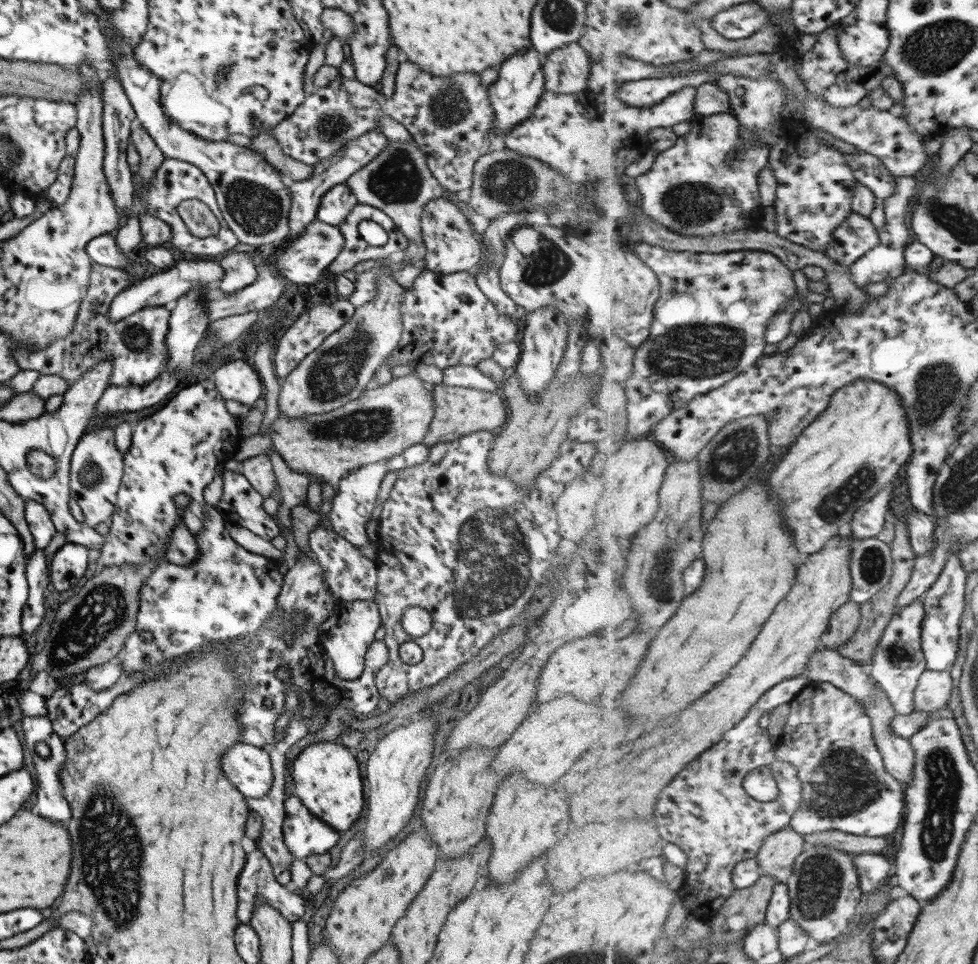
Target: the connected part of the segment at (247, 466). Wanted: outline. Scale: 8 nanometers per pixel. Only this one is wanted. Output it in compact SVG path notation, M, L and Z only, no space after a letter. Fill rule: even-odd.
M265 452L242 460L239 471L261 497L273 496L273 492L278 492L272 464Z

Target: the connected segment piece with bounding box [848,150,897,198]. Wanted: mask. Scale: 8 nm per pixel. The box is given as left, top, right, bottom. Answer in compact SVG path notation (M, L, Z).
M861 150L854 154L849 153L848 156L856 179L868 186L877 198L894 195L897 176L877 156Z

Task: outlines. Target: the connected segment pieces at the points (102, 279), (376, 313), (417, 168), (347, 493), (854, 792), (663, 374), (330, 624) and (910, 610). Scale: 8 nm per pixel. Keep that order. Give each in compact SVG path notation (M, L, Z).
M92 262L89 284L70 333L65 338L52 340L45 348L34 353L15 349L13 359L17 367L21 370L35 370L40 375L57 375L65 378L67 387L71 387L87 369L109 357L113 363L113 372L107 377L107 387L140 386L152 382L165 371L165 362L169 358L164 338L169 330L170 312L163 306L144 306L115 322L111 322L108 317L113 298L134 283L123 269Z
M394 274L381 275L376 288L377 293L371 301L355 308L348 322L331 333L287 376L280 378L278 414L283 414L287 420L307 414L321 414L360 397L366 384L401 338L398 308L404 289L396 283Z
M411 139L408 143L387 140L386 147L381 154L354 172L345 183L355 195L358 203L368 204L385 213L408 240L404 250L404 260L409 258L409 264L424 266L424 244L420 235L420 216L423 207L435 198L439 198L447 191L432 175L426 164L426 158L420 152L416 142Z
M422 443L413 444L413 446L405 448L402 453L395 454L395 456L387 460L366 464L341 477L337 484L337 493L333 496L333 500L331 500L331 508L326 514L330 528L353 546L365 546L368 544L370 541L365 534L364 524L370 519L375 506L375 498L379 491L379 482L381 482L383 475L390 470L399 471L406 467L420 465L427 459L428 455L428 446Z
M811 681L791 707L784 736L776 745L776 758L797 767L805 797L789 826L803 836L843 830L869 837L894 837L907 817L905 785L886 769L864 704L831 682Z
M643 242L636 243L632 249L661 279L661 296L656 304L651 336L636 348L631 375L622 379L629 401L628 420L622 426L622 438L627 441L648 437L652 428L674 410L752 369L765 355L766 334L772 318L788 309L797 294L793 270L771 252L749 249L722 253L677 252Z
M373 600L338 602L329 616L318 626L318 641L332 662L337 679L355 680L363 668L363 654L380 626L378 606Z
M922 597L895 613L881 635L881 642L872 658L870 666L872 678L887 691L898 714L919 711L914 707L914 690L921 675L928 669L922 649L922 622L925 615L926 608Z

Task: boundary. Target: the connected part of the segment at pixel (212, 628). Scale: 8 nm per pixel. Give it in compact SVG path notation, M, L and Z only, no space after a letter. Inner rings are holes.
M204 505L204 529L195 534L197 556L190 565L178 565L160 561L138 590L136 629L123 641L120 648L120 665L126 674L144 670L166 658L173 658L196 649L206 642L227 641L241 635L253 635L262 627L272 612L276 612L276 598L280 593L284 575L278 569L279 562L261 556L239 546L225 528L227 522L215 507ZM140 633L151 634L151 641L141 641Z

